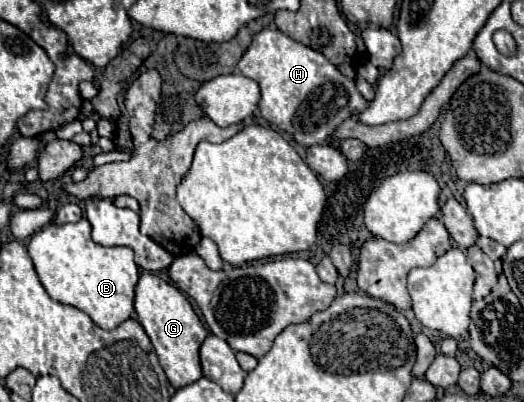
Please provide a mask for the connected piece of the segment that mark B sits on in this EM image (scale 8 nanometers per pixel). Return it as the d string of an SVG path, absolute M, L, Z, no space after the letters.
M87 218L63 226L47 224L43 230L31 236L27 250L43 288L53 300L83 310L103 330L113 330L133 316L133 298L139 280L133 250L127 246L105 248L95 244Z

